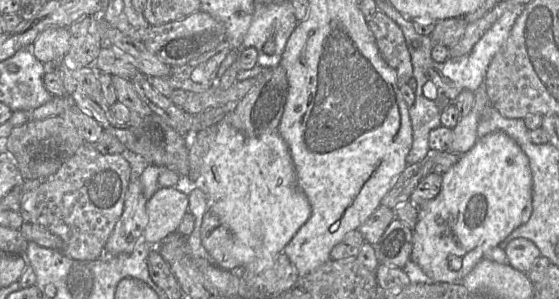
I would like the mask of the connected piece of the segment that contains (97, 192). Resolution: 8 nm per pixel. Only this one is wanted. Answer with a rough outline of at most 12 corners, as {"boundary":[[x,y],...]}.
{"boundary":[[84,144],[23,197],[75,262],[104,256],[131,179]]}

